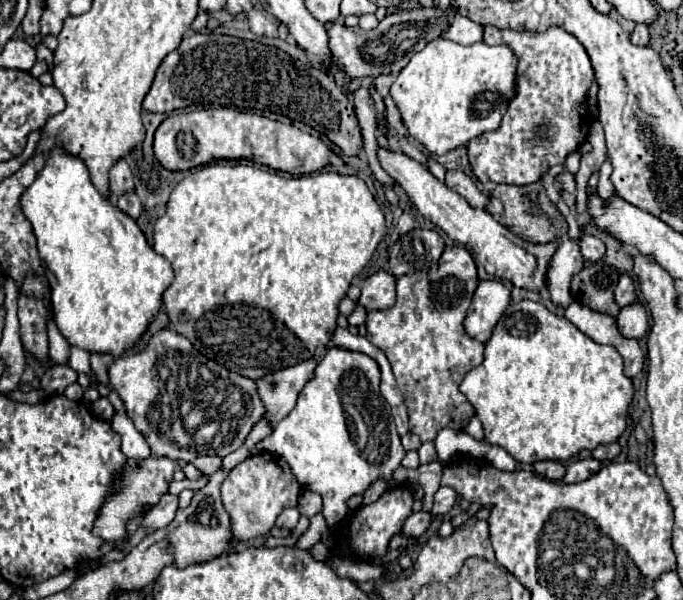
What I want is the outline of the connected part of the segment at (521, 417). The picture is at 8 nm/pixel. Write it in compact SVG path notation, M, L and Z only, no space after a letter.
M521 300L517 304L511 304L505 314L501 316L501 320L497 322L491 338L485 344L485 360L475 366L461 382L461 392L467 396L467 400L473 404L477 418L483 424L485 430L485 440L493 446L501 446L503 450L507 450L517 462L525 462L525 464L533 464L539 460L559 460L565 462L569 458L573 458L575 454L579 454L581 450L595 450L599 444L609 444L615 442L627 428L627 410L629 404L633 400L633 380L629 376L625 376L623 372L623 358L621 354L613 348L613 346L603 346L597 344L595 340L591 340L587 334L579 332L567 318L557 316L553 312L549 312L543 304L539 302L531 302L531 300Z

